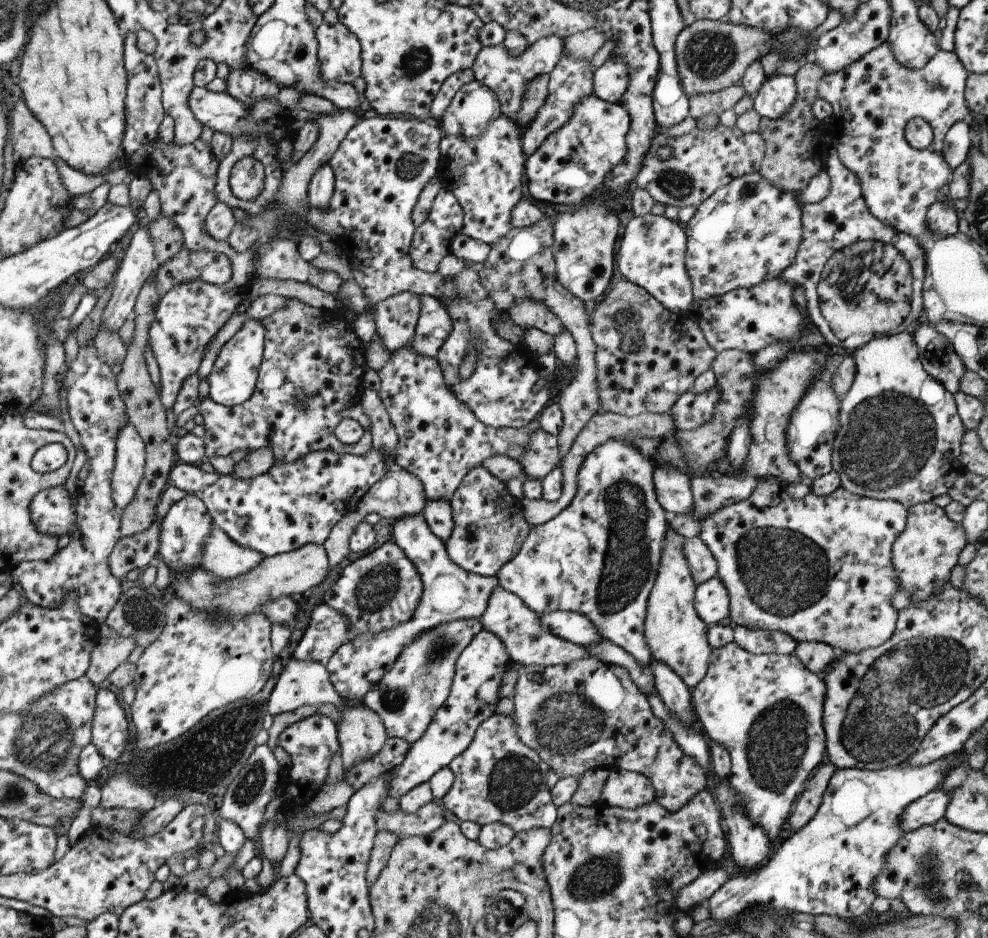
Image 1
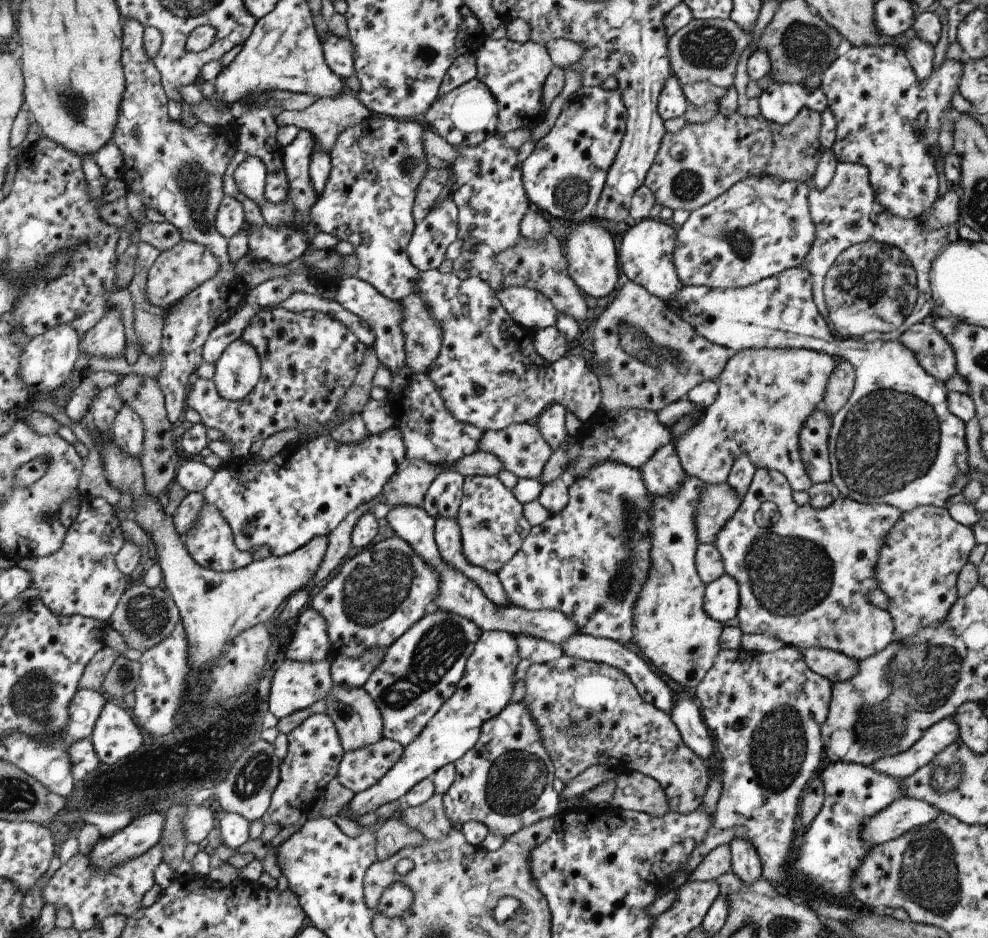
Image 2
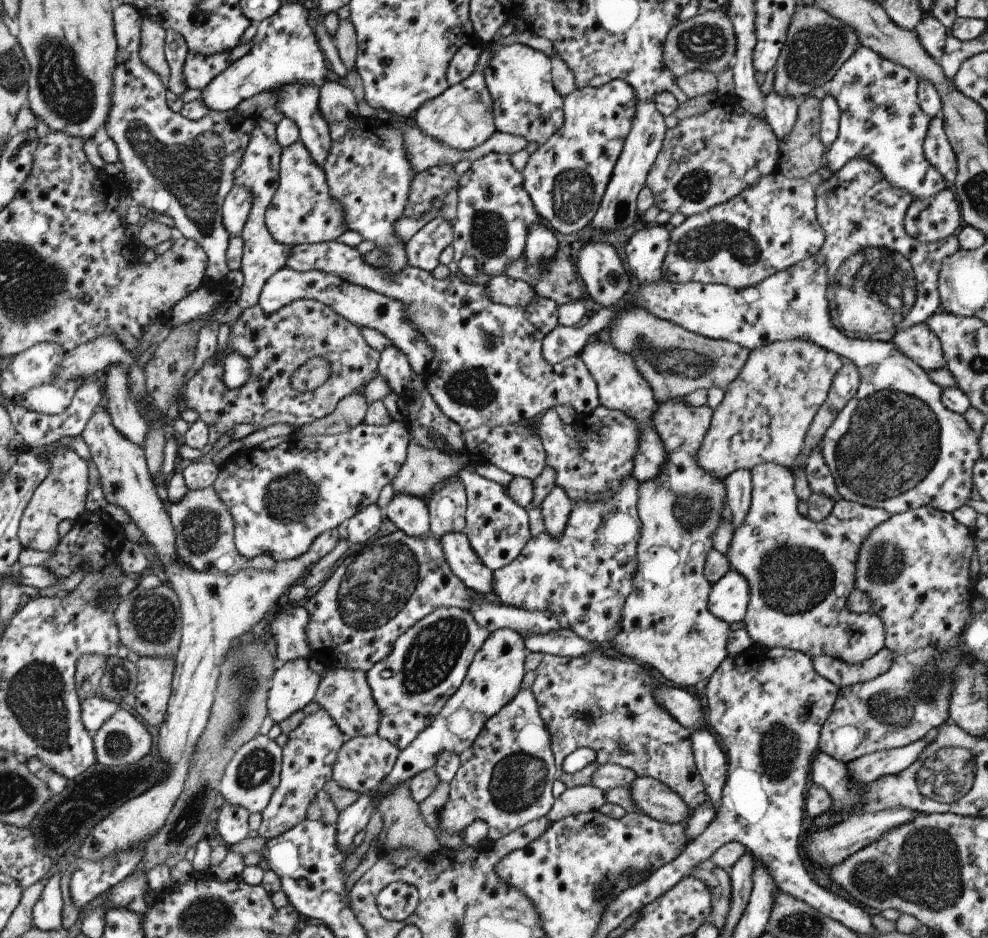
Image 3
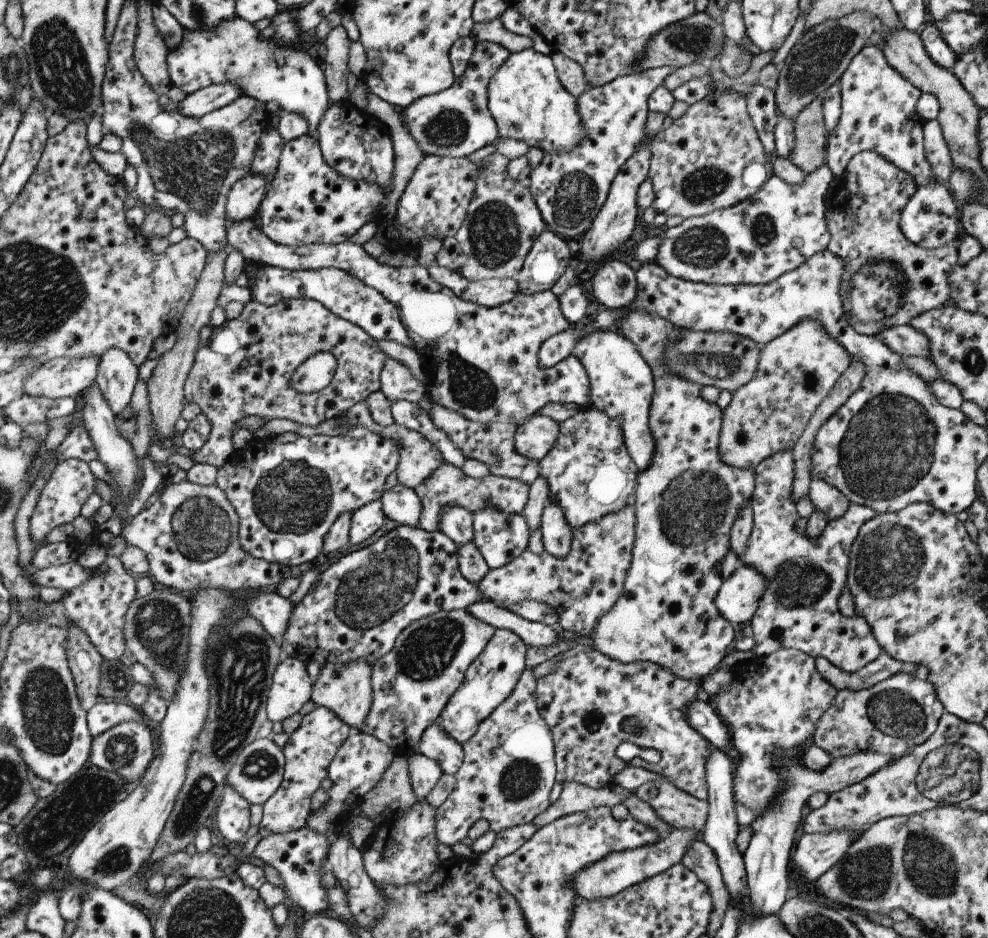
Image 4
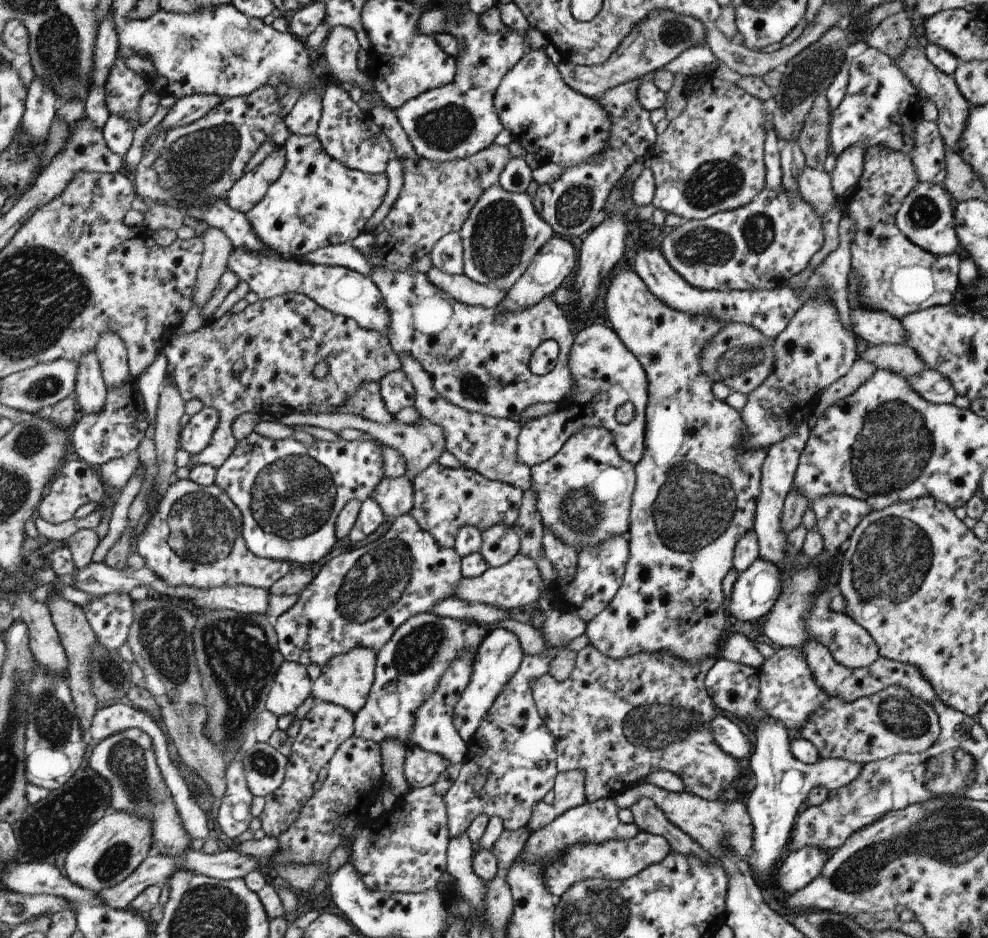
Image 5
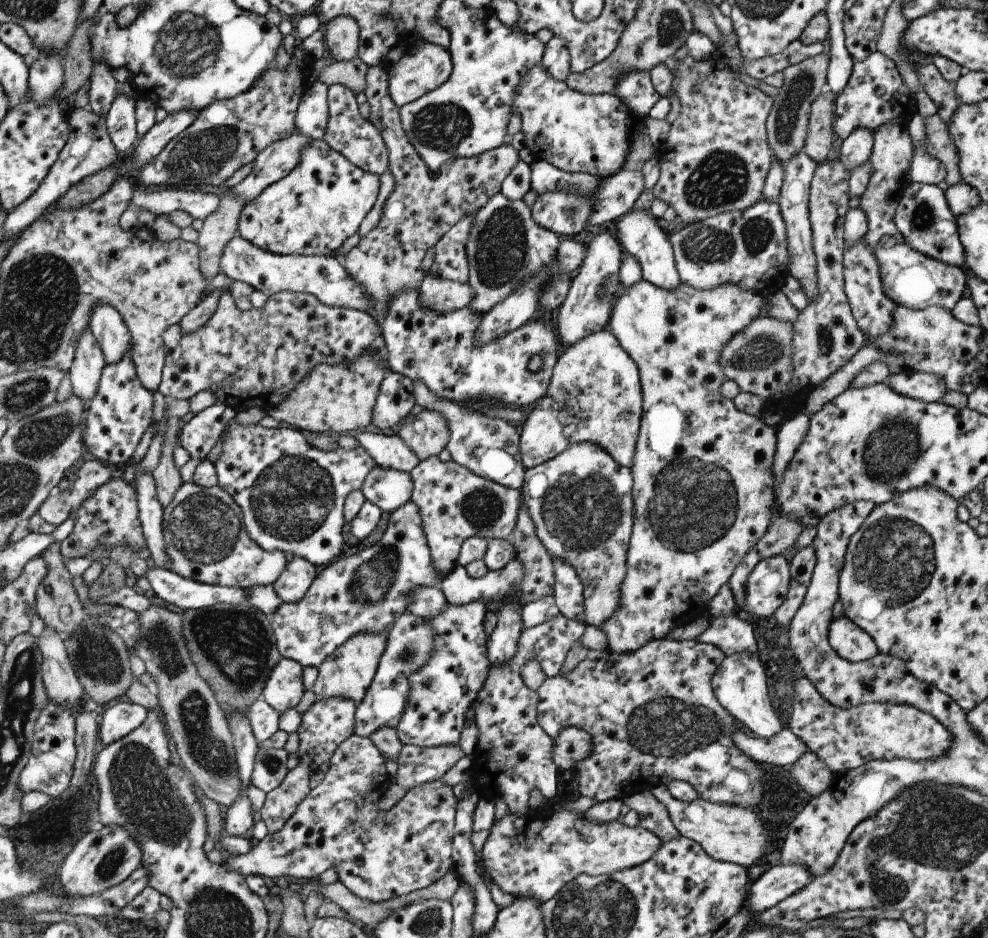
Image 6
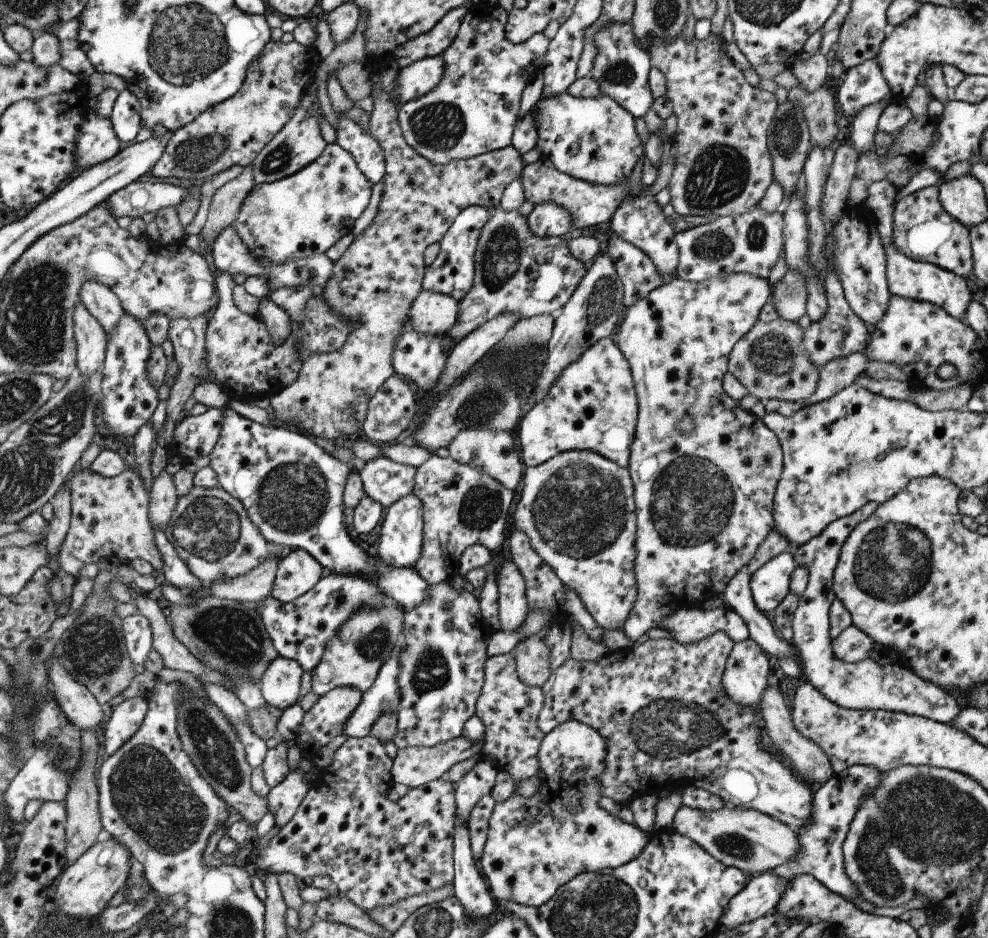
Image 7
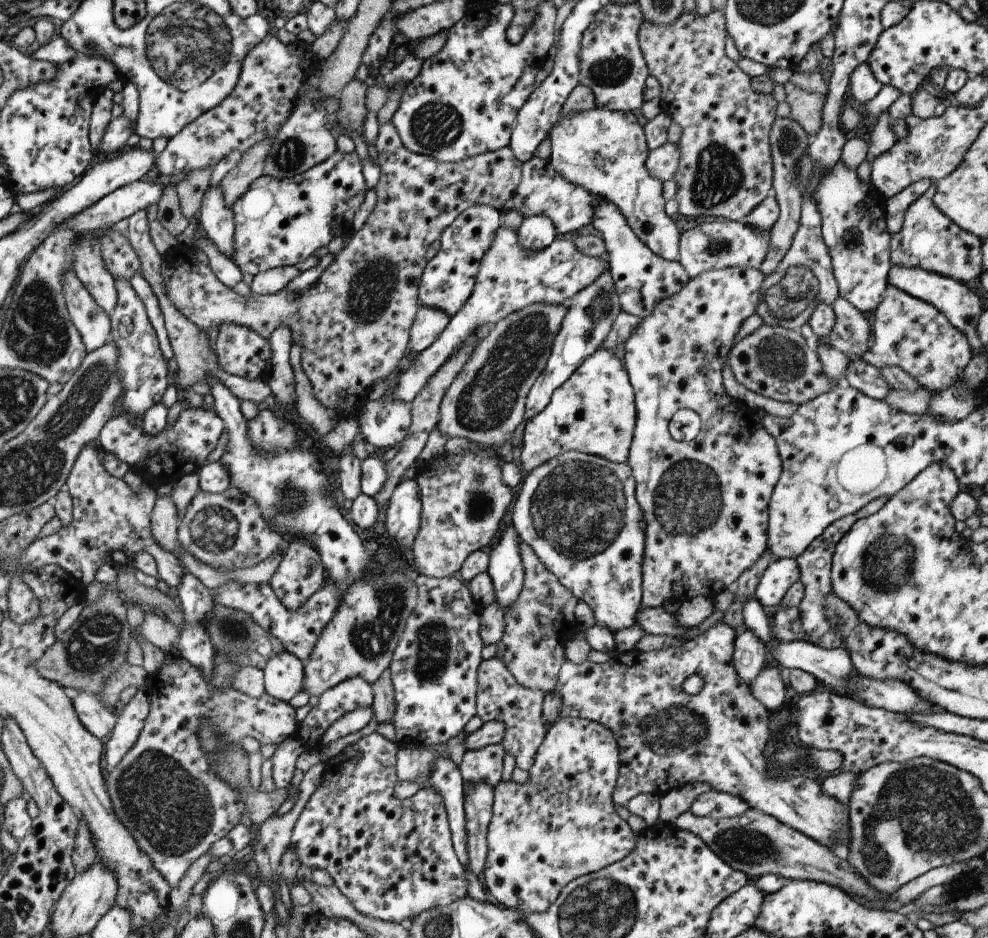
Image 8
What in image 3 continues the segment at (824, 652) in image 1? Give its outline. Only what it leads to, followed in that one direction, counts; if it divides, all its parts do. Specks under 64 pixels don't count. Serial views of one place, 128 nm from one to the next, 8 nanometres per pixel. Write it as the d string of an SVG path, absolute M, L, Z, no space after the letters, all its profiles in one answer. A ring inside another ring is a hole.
M883 646L870 659L865 659L862 663L854 665L846 665L839 659L827 655L819 655L811 660L815 672L840 689L867 682L882 675L891 666L893 653Z

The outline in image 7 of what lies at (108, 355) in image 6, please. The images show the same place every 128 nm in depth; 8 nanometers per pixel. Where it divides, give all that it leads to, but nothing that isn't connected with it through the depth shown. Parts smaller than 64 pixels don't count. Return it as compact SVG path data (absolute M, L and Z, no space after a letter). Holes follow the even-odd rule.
M85 280L79 289L79 300L85 310L95 317L95 322L99 322L105 332L105 340L109 340L111 330L117 328L124 313L117 296L107 286L95 280Z

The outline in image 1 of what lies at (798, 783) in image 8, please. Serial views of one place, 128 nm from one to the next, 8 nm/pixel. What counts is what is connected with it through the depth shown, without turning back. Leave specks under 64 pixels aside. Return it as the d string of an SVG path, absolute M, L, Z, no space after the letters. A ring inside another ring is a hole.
M595 657L550 667L525 665L518 672L512 699L511 716L516 722L516 735L526 747L537 752L559 779L580 776L586 770L596 768L641 773L654 788L655 802L670 813L679 810L707 786L706 772L678 747L663 721L653 716L647 697L631 680L627 669L601 662Z

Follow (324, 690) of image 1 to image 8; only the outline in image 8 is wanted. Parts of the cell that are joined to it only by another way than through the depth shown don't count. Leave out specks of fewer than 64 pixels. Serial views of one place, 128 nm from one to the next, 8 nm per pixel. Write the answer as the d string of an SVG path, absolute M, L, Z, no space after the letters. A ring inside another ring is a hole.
M289 651L274 654L262 668L264 692L288 703L302 690L302 663Z

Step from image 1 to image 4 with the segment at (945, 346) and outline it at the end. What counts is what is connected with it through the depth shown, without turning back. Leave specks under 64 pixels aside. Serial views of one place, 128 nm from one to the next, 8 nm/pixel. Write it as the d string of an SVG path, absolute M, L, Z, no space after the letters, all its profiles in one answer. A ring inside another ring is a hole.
M894 325L882 328L875 336L890 348L891 352L904 356L928 358L928 340L911 325Z

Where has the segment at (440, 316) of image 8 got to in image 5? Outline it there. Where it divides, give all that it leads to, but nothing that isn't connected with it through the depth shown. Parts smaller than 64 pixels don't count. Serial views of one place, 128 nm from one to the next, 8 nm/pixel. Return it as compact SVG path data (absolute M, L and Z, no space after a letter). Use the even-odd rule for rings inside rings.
M431 267L426 272L428 281L457 302L474 307L493 308L502 301L505 291L469 280L465 275L452 275Z

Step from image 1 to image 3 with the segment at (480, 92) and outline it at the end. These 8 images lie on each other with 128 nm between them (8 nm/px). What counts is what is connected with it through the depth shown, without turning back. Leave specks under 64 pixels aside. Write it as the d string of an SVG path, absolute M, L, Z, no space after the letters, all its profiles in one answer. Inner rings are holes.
M489 44L481 45L482 55L473 72L457 84L448 86L439 96L421 103L412 114L413 124L429 138L436 139L456 151L468 151L485 142L496 130L492 115L492 100L484 83L482 70L486 66Z

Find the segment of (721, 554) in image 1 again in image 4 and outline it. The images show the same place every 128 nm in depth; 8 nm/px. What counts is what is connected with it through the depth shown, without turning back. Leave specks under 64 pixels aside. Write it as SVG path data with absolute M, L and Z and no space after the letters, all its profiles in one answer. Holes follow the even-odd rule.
M792 450L788 451L779 451L775 452L774 455L769 455L766 459L761 460L757 466L755 466L754 470L754 489L752 492L752 496L749 500L749 505L752 510L752 529L747 539L747 546L745 552L739 557L741 564L747 567L753 567L756 571L760 572L760 575L764 576L765 579L765 588L763 594L760 596L757 608L755 612L752 614L750 618L750 626L752 628L752 639L755 641L755 646L752 648L755 656L758 658L764 657L765 655L771 654L775 652L777 649L780 648L787 648L790 649L797 649L805 654L808 654L811 658L816 657L823 657L826 658L833 666L840 668L843 672L852 673L860 668L863 668L866 664L873 662L875 658L881 653L881 648L877 644L875 637L872 635L871 629L869 625L866 623L866 620L863 620L863 617L844 617L838 610L837 610L837 598L839 598L839 594L843 588L845 588L846 582L846 572L848 569L848 554L852 545L853 540L857 536L859 527L864 523L867 522L869 519L877 516L874 510L871 508L863 506L863 505L856 505L855 503L851 503L847 508L846 511L835 520L829 521L827 526L824 528L824 531L815 539L811 539L808 537L805 532L803 534L797 534L795 530L793 530L793 524L799 517L796 513L796 505L791 500L790 497L790 490L794 475L794 460L792 457Z

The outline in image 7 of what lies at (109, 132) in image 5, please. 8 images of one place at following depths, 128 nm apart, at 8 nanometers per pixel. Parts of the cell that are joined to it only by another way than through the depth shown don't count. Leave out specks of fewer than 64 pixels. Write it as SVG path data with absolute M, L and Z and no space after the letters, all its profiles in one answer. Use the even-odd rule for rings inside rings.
M127 89L118 92L113 104L109 122L111 130L123 146L130 145L135 140L135 135L140 128L139 101Z

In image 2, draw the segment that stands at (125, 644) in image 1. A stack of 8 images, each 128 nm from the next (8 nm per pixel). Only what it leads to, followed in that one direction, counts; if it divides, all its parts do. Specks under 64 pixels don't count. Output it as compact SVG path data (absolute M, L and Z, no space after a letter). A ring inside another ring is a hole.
M110 647L100 648L85 664L78 688L100 691L105 673L117 658L119 655Z

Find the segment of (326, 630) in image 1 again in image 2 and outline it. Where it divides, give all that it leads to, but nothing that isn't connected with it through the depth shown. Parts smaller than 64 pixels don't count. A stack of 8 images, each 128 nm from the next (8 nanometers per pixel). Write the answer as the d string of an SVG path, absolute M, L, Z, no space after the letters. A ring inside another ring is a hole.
M310 608L301 611L296 617L284 658L308 663L322 661L330 645L326 622L317 611Z

